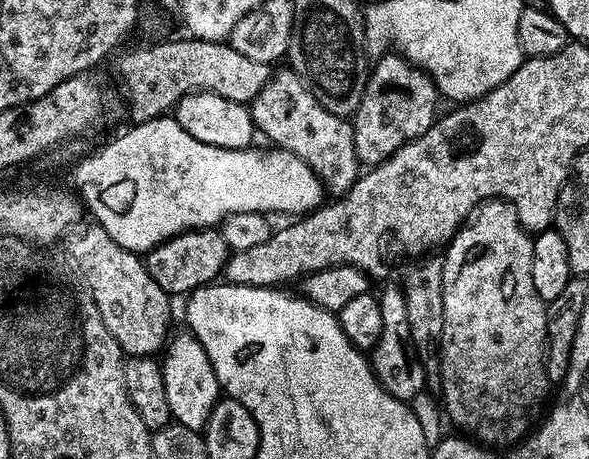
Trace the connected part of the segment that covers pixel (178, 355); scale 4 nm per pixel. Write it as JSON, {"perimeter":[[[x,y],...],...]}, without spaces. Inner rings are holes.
{"perimeter":[[[184,331],[181,337],[176,337],[173,341],[171,338],[162,353],[162,370],[164,373],[164,386],[166,387],[166,403],[170,403],[172,421],[182,427],[190,427],[197,431],[203,430],[210,417],[210,411],[222,396],[222,390],[220,380],[216,378],[216,372],[202,347],[202,343],[198,343],[198,339],[188,331]]]}

